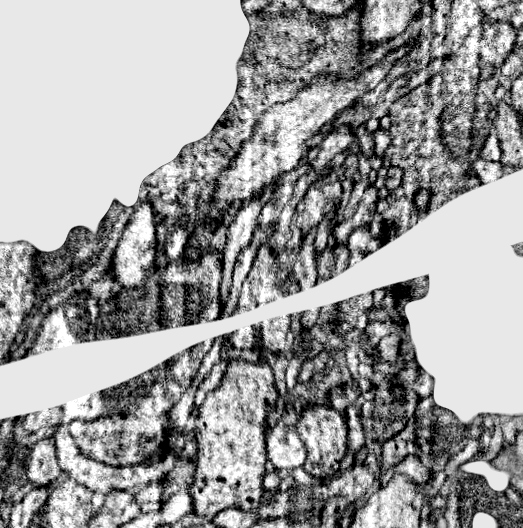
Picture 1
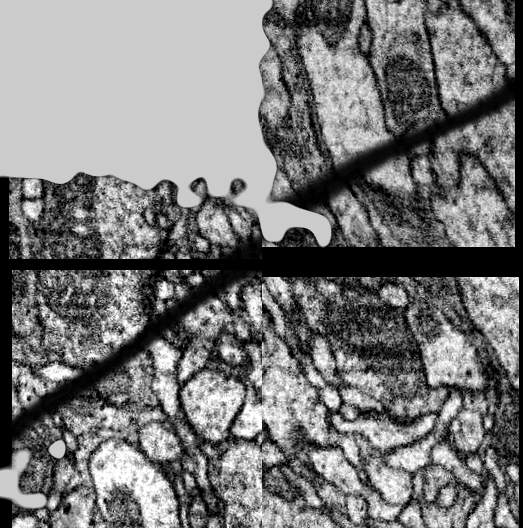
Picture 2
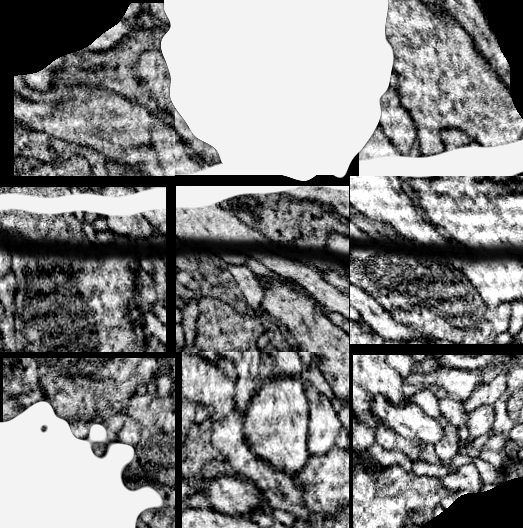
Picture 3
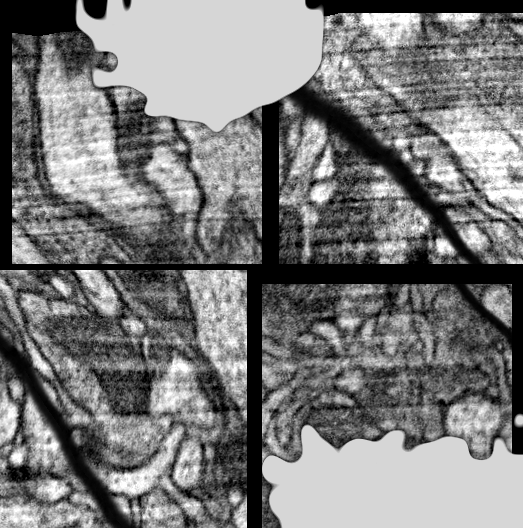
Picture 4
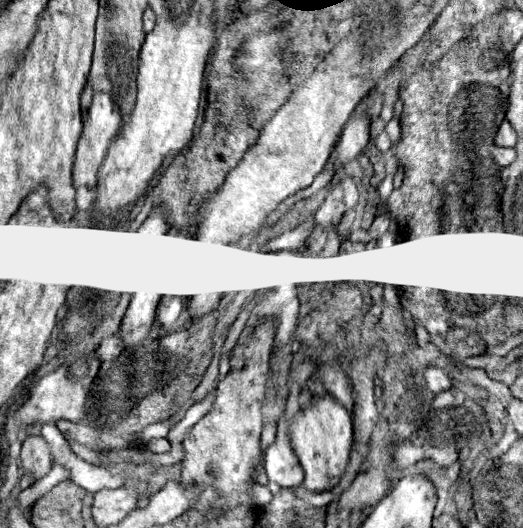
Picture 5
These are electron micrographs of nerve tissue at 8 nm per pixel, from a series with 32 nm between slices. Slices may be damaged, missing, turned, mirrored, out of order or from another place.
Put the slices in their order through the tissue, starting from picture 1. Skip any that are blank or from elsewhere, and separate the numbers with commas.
1, 4, 5, 2, 3

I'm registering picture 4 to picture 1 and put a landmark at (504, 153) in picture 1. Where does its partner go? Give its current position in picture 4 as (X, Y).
(313, 169)

